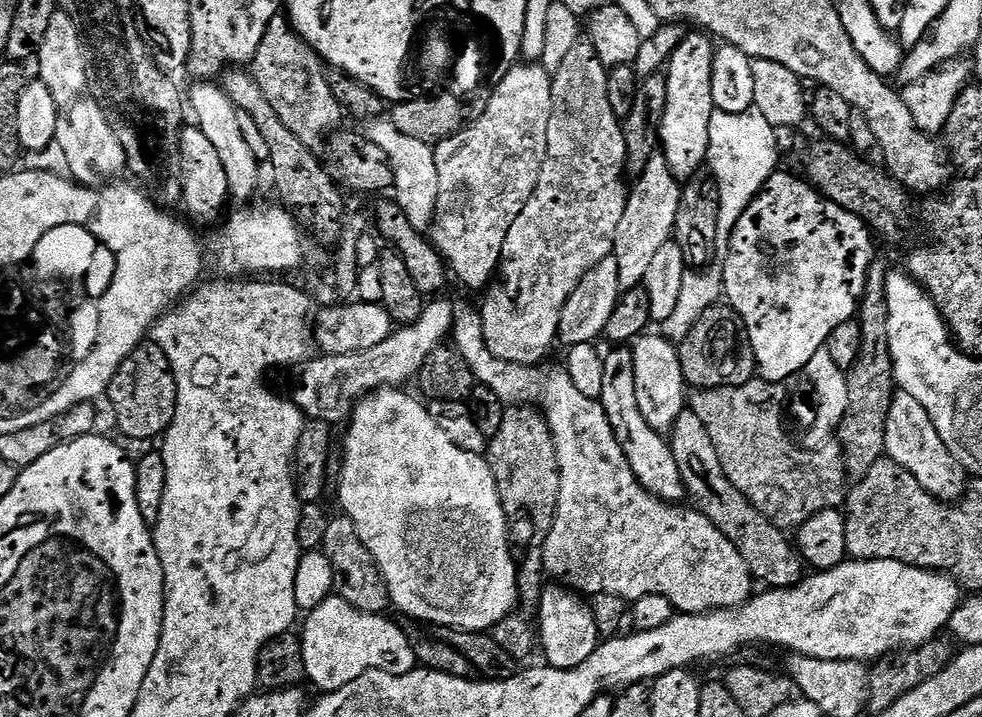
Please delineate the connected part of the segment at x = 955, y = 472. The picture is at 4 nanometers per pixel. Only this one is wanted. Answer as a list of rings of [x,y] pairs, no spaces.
[[[897,391],[892,398],[889,416],[885,424],[885,453],[887,459],[898,462],[898,466],[905,468],[924,489],[938,500],[956,502],[966,491],[966,473],[964,467],[946,450],[946,442],[934,430],[934,422],[930,414],[918,402],[918,398],[910,398],[910,394]]]

